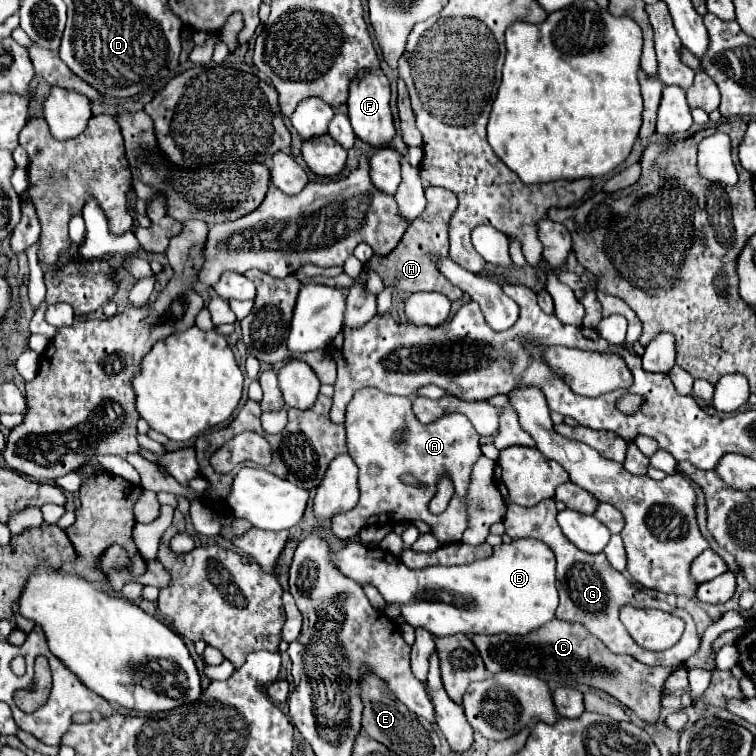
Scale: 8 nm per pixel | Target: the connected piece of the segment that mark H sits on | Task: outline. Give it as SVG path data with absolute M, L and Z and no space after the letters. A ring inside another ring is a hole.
M446 190L444 198L428 198L432 204L426 206L426 210L422 212L420 220L414 220L414 224L408 226L408 230L404 232L398 248L394 248L394 252L390 252L390 256L374 256L368 264L364 264L360 280L366 282L368 278L368 270L380 274L384 286L392 286L394 290L402 290L402 292L440 292L444 296L448 296L450 300L458 300L462 296L462 290L458 286L454 286L438 268L436 268L436 258L448 258L448 222L454 216L454 210L458 208L458 198L454 192Z

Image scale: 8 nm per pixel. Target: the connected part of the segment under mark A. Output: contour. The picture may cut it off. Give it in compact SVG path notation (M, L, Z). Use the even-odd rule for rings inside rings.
M362 388L354 394L346 408L346 438L348 454L360 468L358 504L332 518L330 530L338 538L352 538L364 526L370 524L396 524L422 520L432 528L432 536L438 544L460 542L466 530L466 508L464 494L470 484L470 472L474 460L480 456L480 436L470 426L470 420L462 414L444 414L432 424L422 424L412 412L410 398L392 396L380 392L378 388ZM396 430L406 430L406 446L396 446L392 434ZM410 474L418 480L418 486L402 482L402 476ZM440 474L448 474L454 482L454 496L442 514L432 514L428 502L436 492L436 480Z

